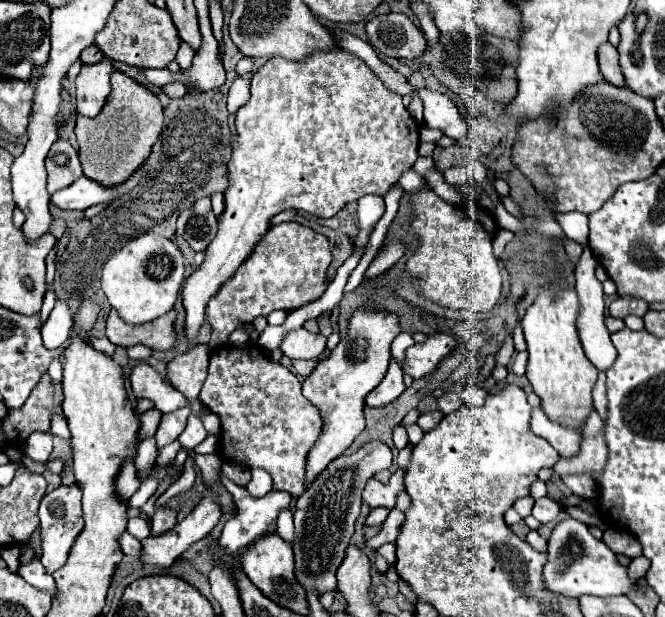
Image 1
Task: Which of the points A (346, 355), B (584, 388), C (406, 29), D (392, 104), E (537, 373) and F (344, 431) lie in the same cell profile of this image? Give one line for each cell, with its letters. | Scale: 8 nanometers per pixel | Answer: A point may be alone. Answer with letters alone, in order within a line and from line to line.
A F
B E
C
D

